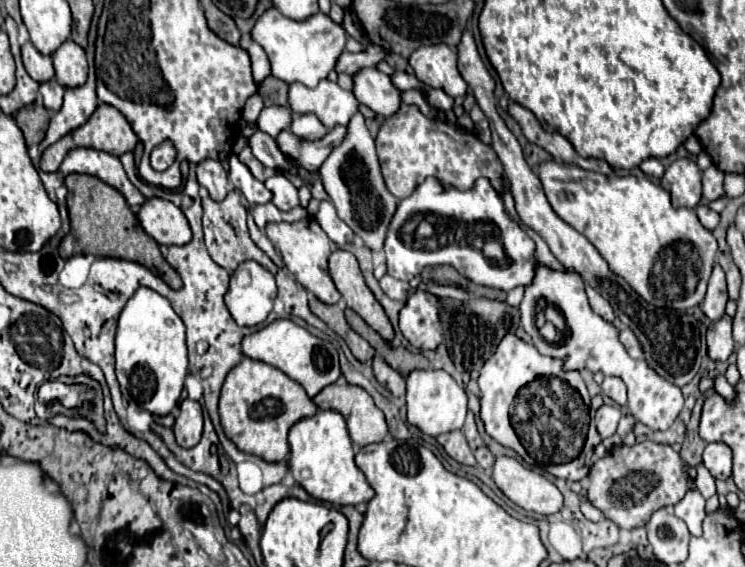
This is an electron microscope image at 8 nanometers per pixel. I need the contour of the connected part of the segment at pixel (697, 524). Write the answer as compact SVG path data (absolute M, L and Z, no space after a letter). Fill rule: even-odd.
M687 492L675 506L675 516L687 524L691 536L701 536L701 524L705 520L705 498L699 492Z

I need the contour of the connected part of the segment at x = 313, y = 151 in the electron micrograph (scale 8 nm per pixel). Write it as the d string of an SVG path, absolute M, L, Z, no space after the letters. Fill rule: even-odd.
M337 126L331 132L327 132L321 140L307 142L307 140L297 140L297 136L293 136L289 132L289 128L285 128L277 136L277 144L279 144L281 152L285 152L287 156L293 158L293 164L297 164L303 170L317 172L317 168L329 156L329 150L339 146L345 136L347 136L347 128L345 126Z

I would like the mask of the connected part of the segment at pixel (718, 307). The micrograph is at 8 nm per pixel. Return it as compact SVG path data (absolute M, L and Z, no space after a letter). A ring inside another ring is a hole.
M719 264L713 266L713 274L709 278L709 288L705 294L705 300L701 302L701 310L709 320L719 320L725 314L725 304L727 304L727 284L725 284L725 272L721 270Z

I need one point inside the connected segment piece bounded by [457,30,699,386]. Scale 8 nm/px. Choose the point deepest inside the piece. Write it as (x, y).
(670, 339)

